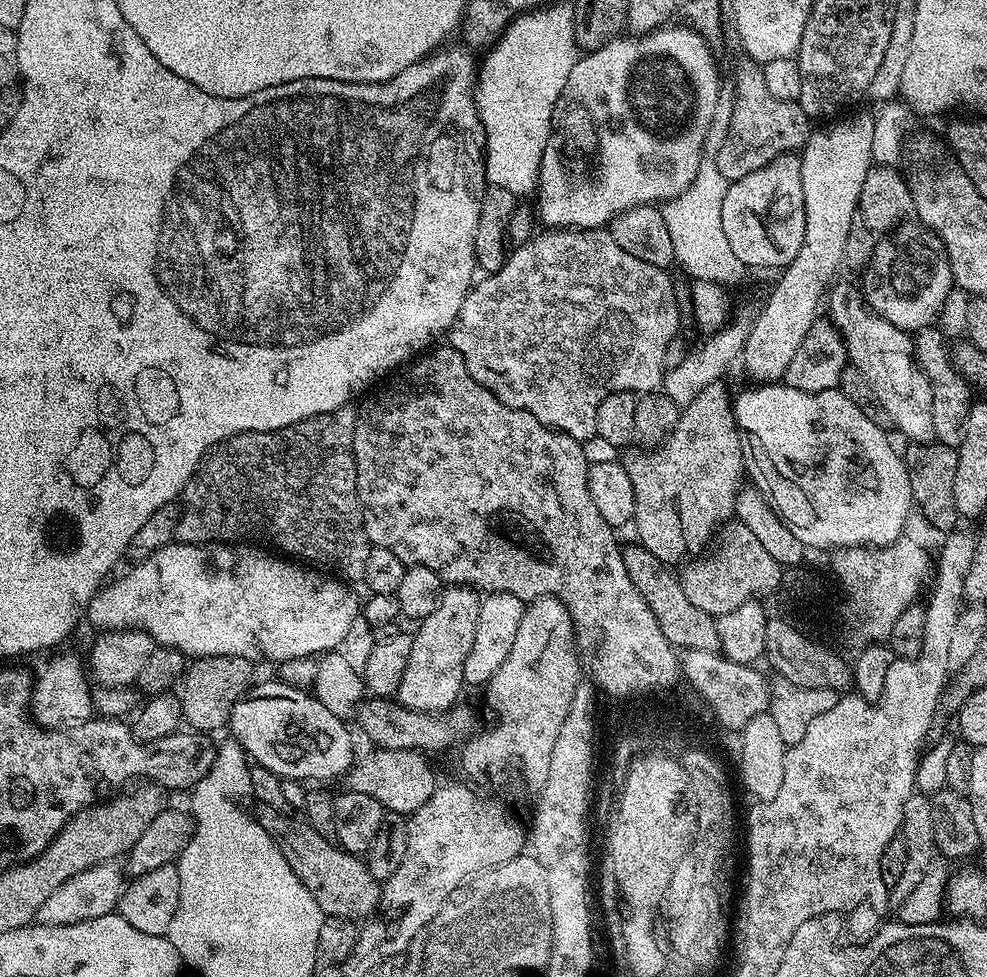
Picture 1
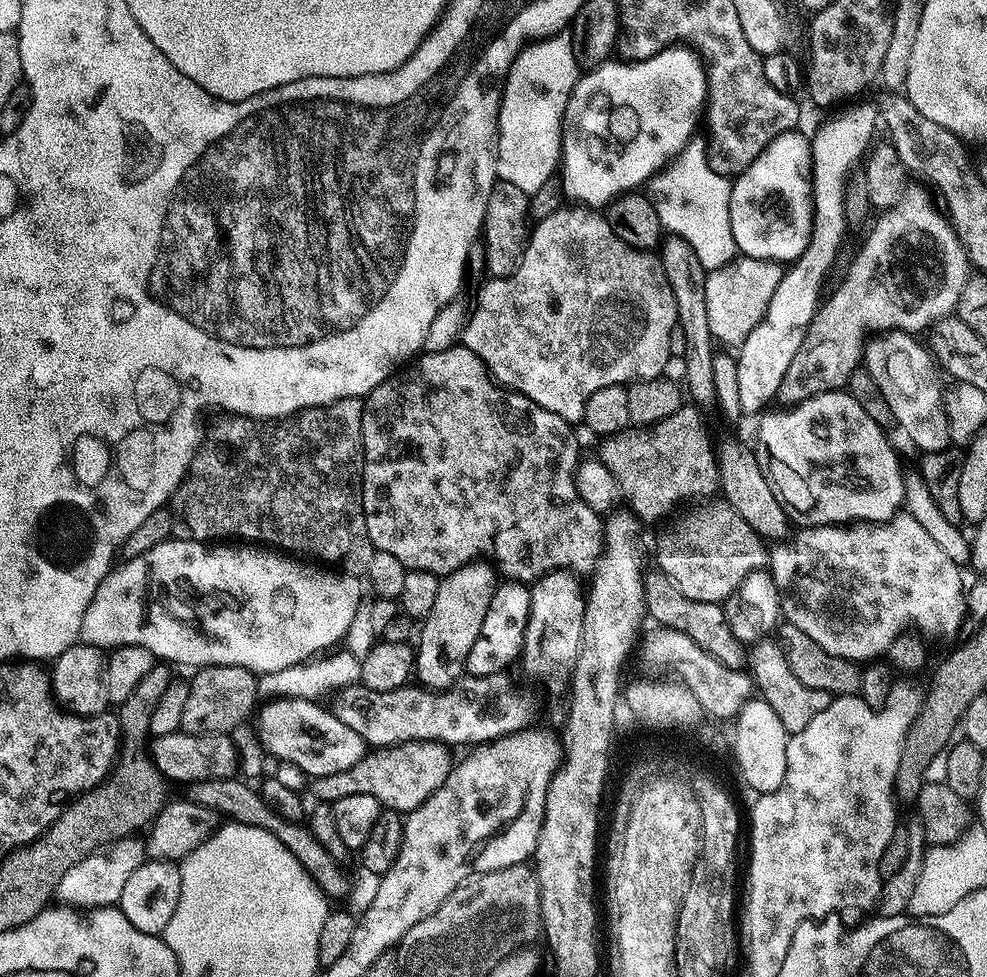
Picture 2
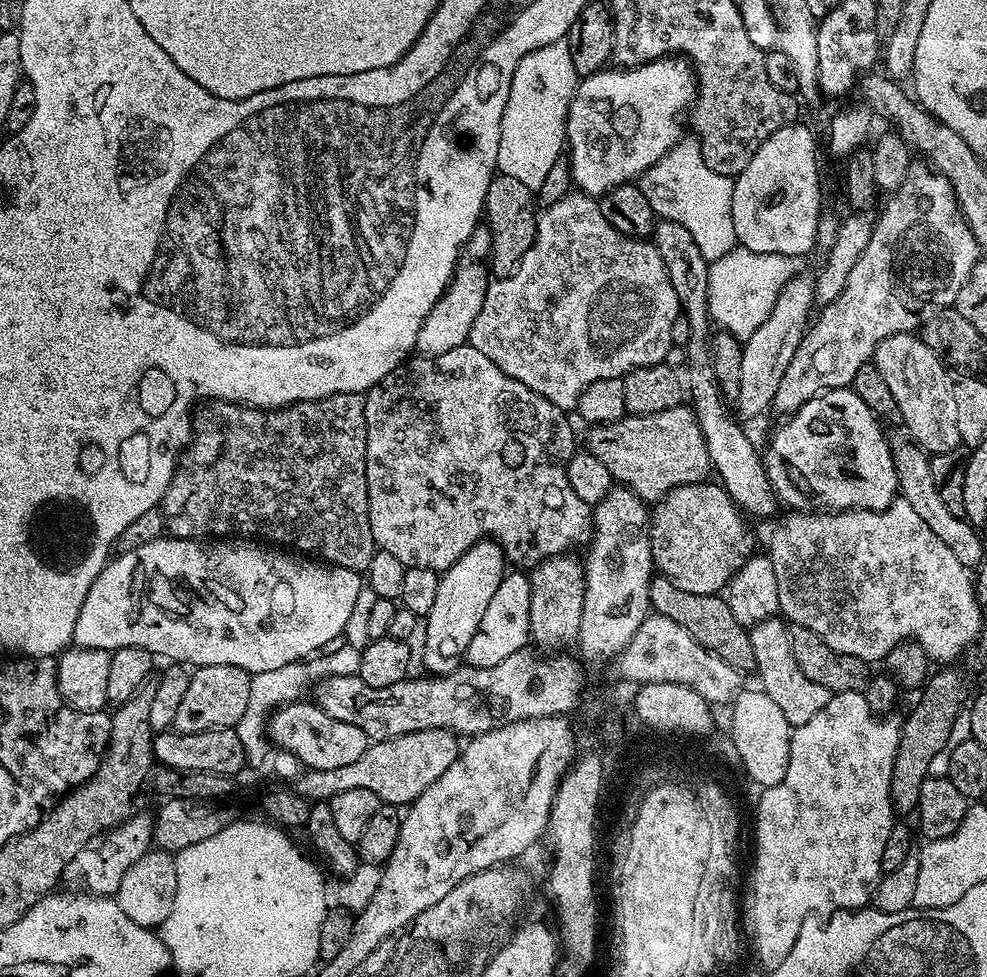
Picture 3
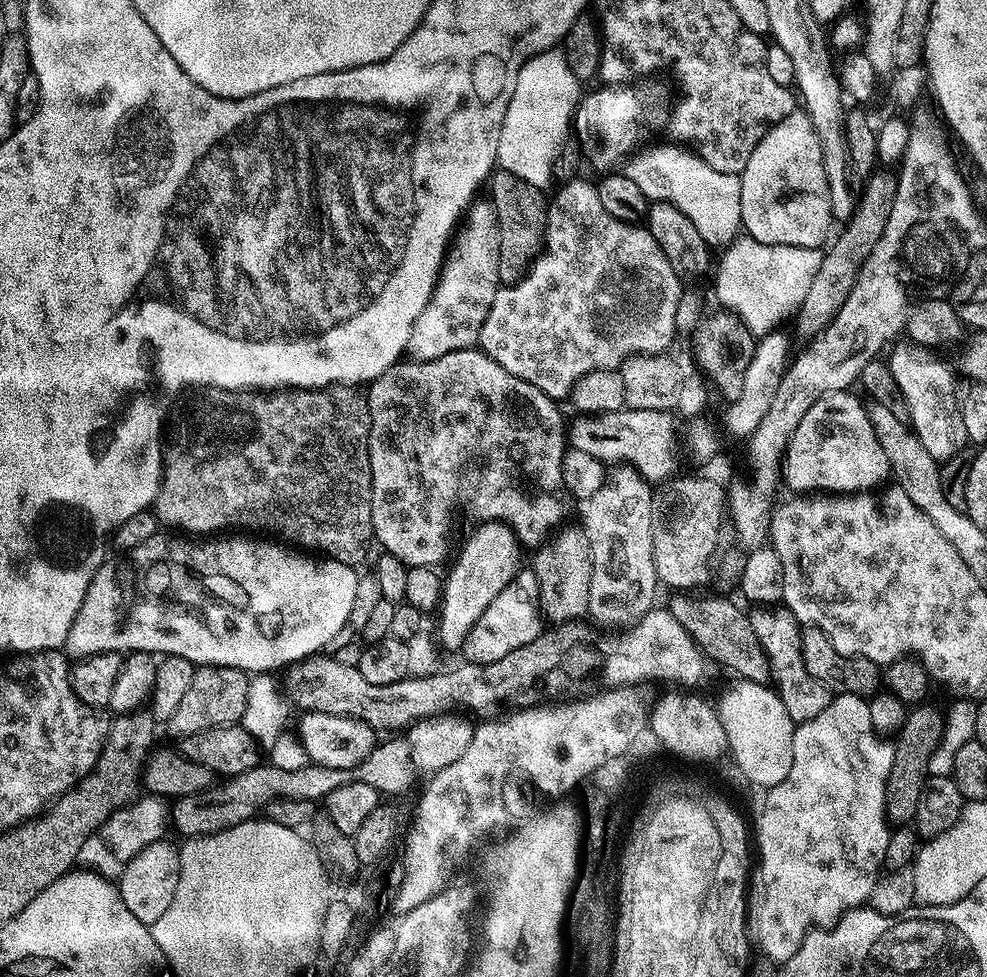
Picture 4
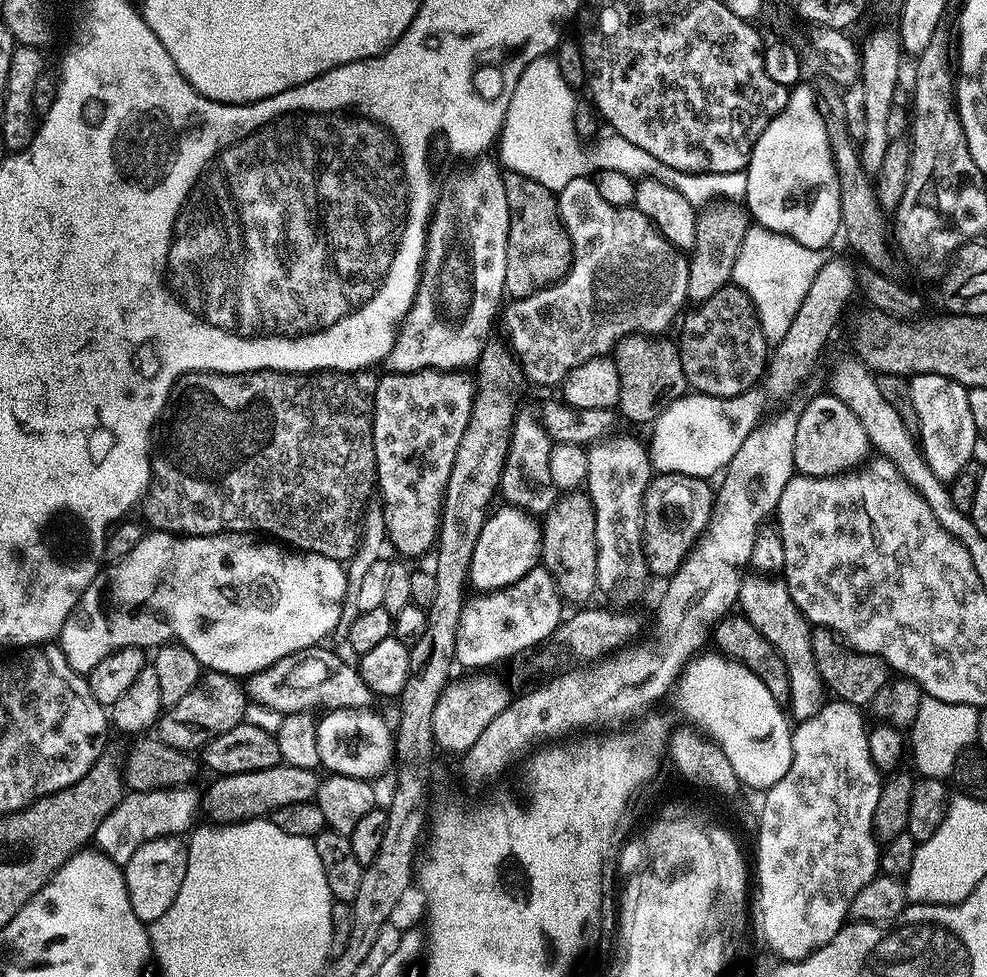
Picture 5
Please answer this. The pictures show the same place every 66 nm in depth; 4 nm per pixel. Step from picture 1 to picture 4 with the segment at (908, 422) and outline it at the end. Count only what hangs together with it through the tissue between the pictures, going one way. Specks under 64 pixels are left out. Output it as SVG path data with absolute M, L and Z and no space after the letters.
M896 352L887 357L886 363L906 398L910 427L926 450L938 462L948 460L954 454L965 451L968 444L966 426L962 426L962 414L956 401L957 377L946 365L934 360L919 360L908 352Z

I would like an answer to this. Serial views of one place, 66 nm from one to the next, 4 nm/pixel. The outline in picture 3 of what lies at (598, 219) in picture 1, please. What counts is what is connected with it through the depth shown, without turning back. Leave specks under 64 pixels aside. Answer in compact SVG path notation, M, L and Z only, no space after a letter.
M665 58L654 60L651 64L641 64L638 68L626 68L623 70L612 70L608 72L601 70L592 76L585 76L577 83L576 95L572 97L572 105L568 108L568 127L566 129L566 148L572 151L572 180L577 189L584 195L599 198L612 188L620 184L627 184L635 181L640 173L648 169L651 164L658 162L668 153L668 151L681 139L680 115L689 111L690 105L694 100L694 72L690 67L689 61L684 58Z

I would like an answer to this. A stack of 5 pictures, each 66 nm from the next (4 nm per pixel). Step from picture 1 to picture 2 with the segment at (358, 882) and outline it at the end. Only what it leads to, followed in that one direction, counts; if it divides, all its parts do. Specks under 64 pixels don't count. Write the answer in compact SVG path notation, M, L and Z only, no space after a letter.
M237 778L238 780L232 779L201 780L199 784L191 785L187 789L187 799L193 800L194 803L200 804L203 808L209 808L214 814L220 815L221 812L224 818L231 818L235 823L258 826L262 830L274 834L274 838L278 838L278 842L282 842L282 846L286 846L286 850L290 850L290 854L294 854L294 858L298 858L298 862L310 874L313 882L324 891L325 896L335 898L335 896L346 895L348 876L344 873L343 867L345 865L326 851L322 842L318 842L318 838L314 838L312 831L303 823L282 818L261 798L259 791L251 783L240 778Z

